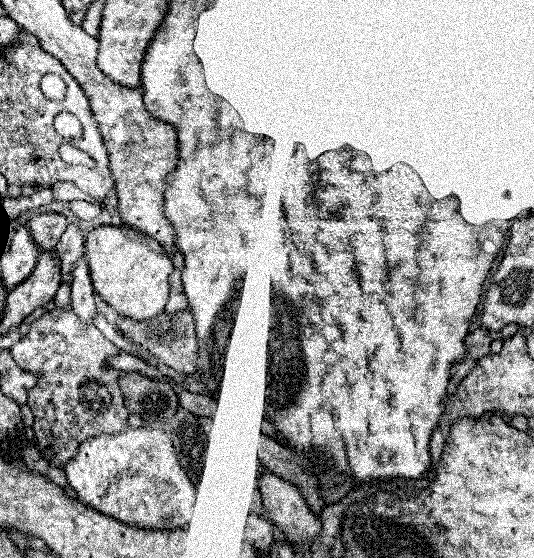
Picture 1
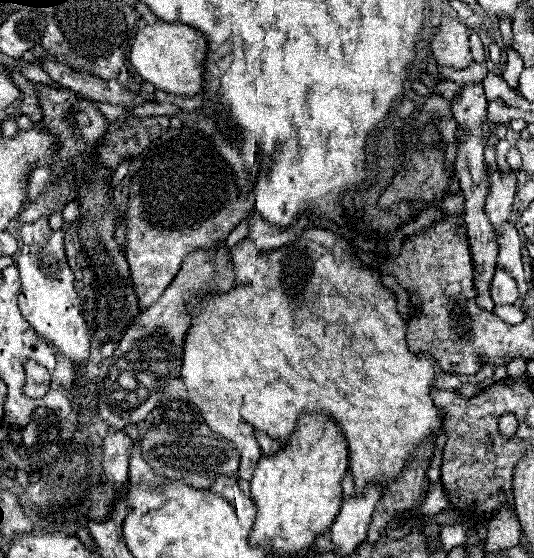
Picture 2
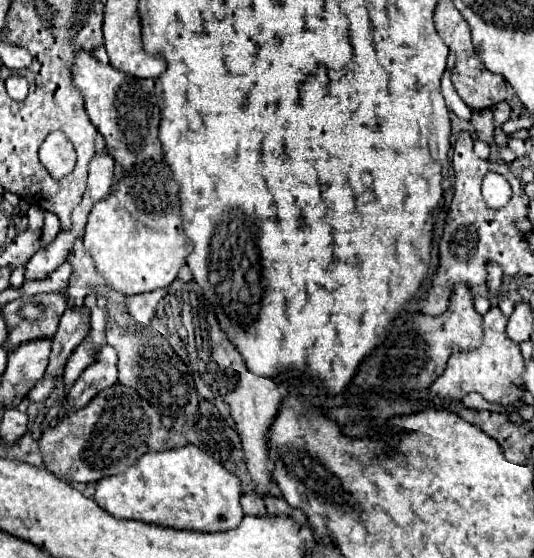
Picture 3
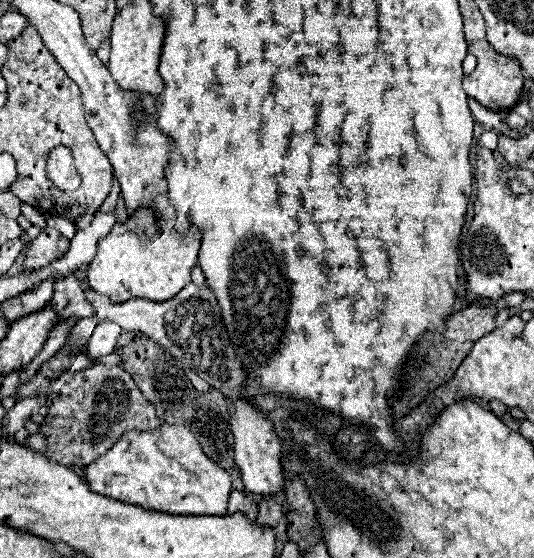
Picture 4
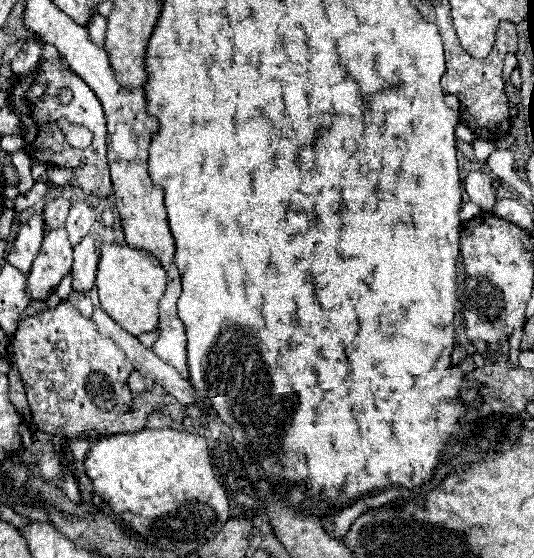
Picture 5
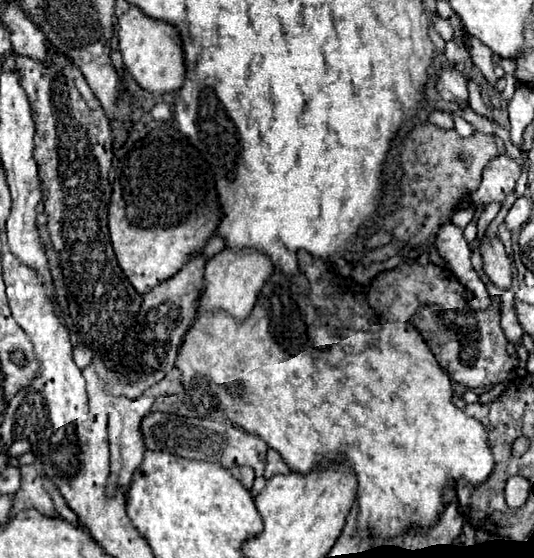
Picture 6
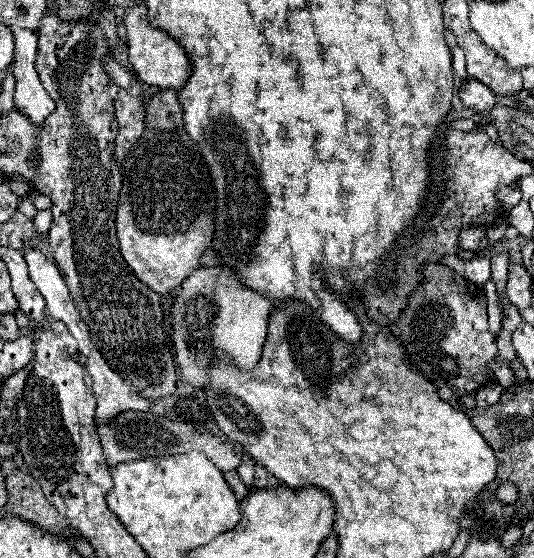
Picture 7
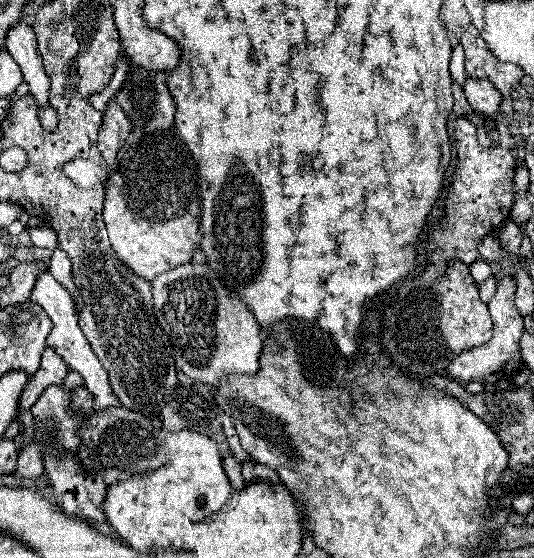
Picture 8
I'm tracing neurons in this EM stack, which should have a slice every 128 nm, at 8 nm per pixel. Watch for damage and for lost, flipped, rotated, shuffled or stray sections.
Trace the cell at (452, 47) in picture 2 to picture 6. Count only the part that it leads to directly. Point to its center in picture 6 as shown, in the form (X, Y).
(453, 86)

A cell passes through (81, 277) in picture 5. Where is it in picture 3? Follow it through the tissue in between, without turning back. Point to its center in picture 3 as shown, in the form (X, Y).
(103, 374)

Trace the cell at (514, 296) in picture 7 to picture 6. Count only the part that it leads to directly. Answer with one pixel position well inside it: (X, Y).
(497, 265)

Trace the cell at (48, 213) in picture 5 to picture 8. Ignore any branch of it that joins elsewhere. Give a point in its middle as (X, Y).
(20, 285)

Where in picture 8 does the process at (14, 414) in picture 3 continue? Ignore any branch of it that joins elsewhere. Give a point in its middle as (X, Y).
(3, 458)

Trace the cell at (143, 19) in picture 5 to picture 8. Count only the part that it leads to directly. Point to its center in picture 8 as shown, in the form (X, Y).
(154, 51)

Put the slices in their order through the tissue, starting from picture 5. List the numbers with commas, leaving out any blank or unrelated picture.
5, 1, 4, 3, 8, 7, 6, 2

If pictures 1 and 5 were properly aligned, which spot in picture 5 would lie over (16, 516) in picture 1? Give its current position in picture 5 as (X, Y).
(39, 516)

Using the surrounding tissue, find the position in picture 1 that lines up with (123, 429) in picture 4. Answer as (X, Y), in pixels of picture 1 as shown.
(102, 435)

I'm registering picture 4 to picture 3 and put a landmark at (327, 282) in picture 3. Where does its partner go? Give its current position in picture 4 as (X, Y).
(345, 278)

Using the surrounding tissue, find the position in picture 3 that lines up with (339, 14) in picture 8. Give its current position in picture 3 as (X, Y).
(331, 24)

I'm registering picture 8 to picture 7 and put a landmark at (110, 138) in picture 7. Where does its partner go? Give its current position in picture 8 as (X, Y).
(105, 123)

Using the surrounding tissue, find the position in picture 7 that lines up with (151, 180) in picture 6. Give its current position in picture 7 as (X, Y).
(162, 176)

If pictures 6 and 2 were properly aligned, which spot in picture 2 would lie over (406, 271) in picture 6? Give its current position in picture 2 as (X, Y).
(418, 252)

